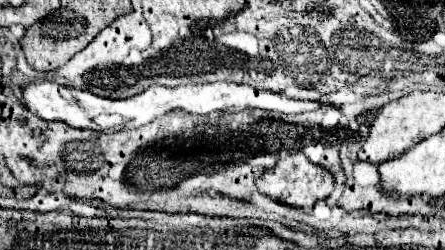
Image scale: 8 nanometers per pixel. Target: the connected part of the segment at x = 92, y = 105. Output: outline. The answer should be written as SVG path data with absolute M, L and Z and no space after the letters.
M38 82L28 84L24 88L24 104L40 118L44 120L62 120L72 128L90 128L96 132L112 134L124 128L140 128L172 110L182 110L188 114L210 114L210 112L240 112L244 108L262 108L262 110L274 110L282 114L298 114L298 112L310 112L318 110L322 102L314 100L296 100L288 98L282 92L270 92L270 90L256 90L248 84L234 84L234 82L212 82L212 84L198 84L198 86L178 86L178 88L166 88L166 86L150 86L148 90L124 98L124 100L110 100L100 98L96 94L60 86L56 82Z

